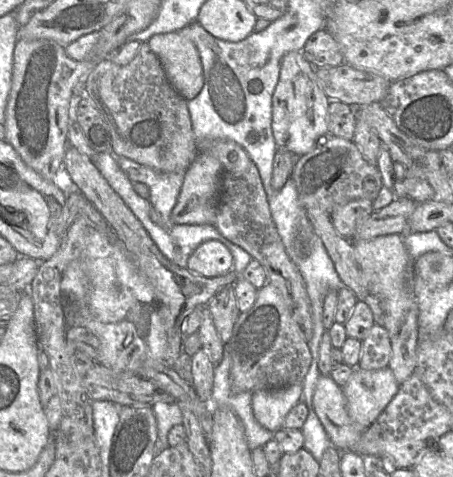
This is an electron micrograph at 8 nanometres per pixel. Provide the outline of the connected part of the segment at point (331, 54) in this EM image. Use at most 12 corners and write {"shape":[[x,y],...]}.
{"shape":[[324,28],[302,53],[315,68],[345,63],[339,44]]}

